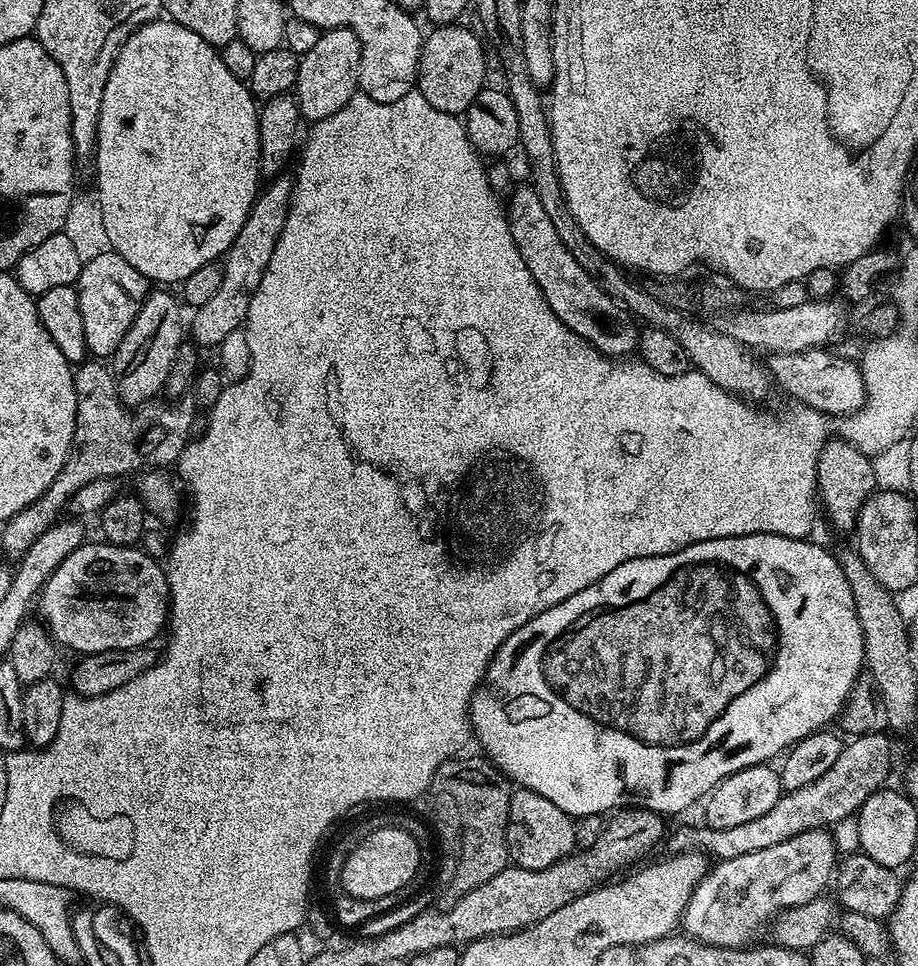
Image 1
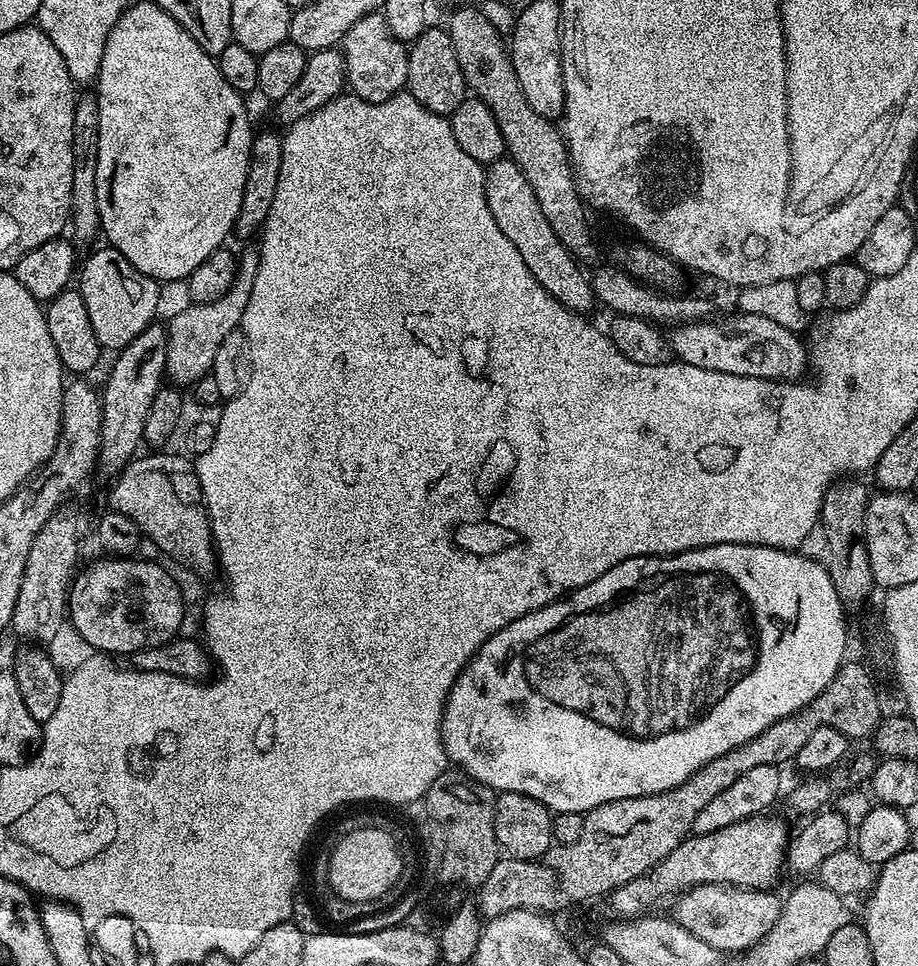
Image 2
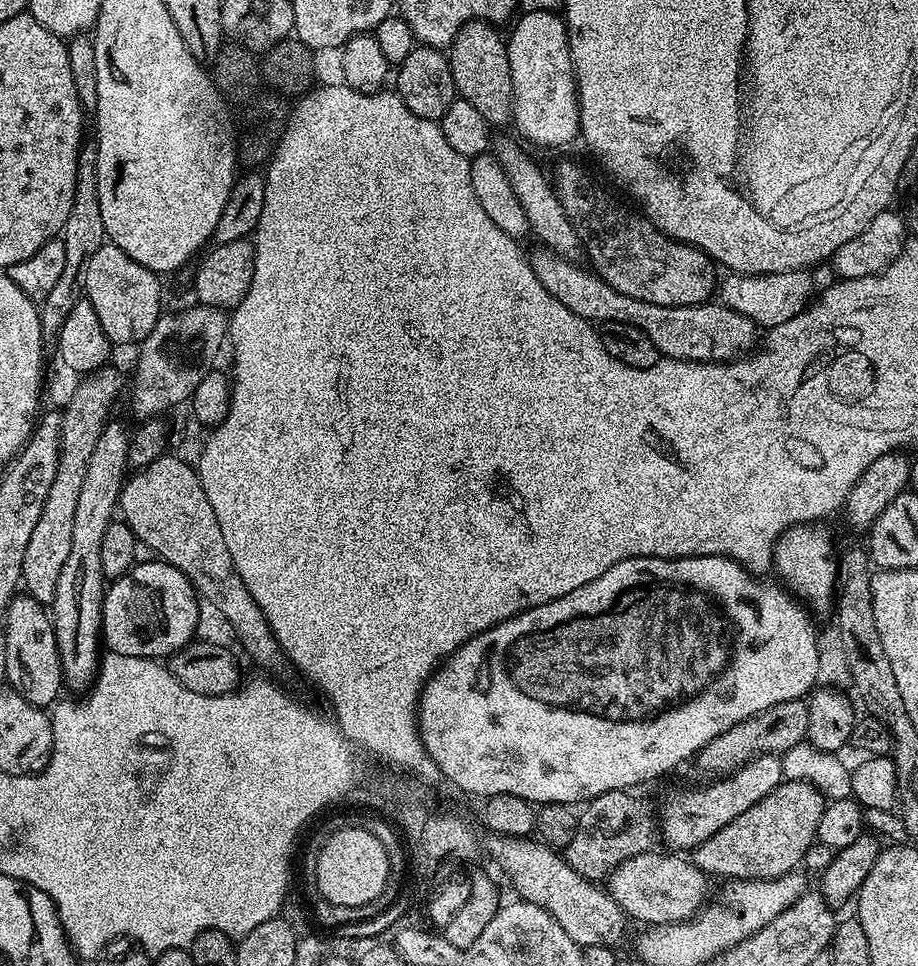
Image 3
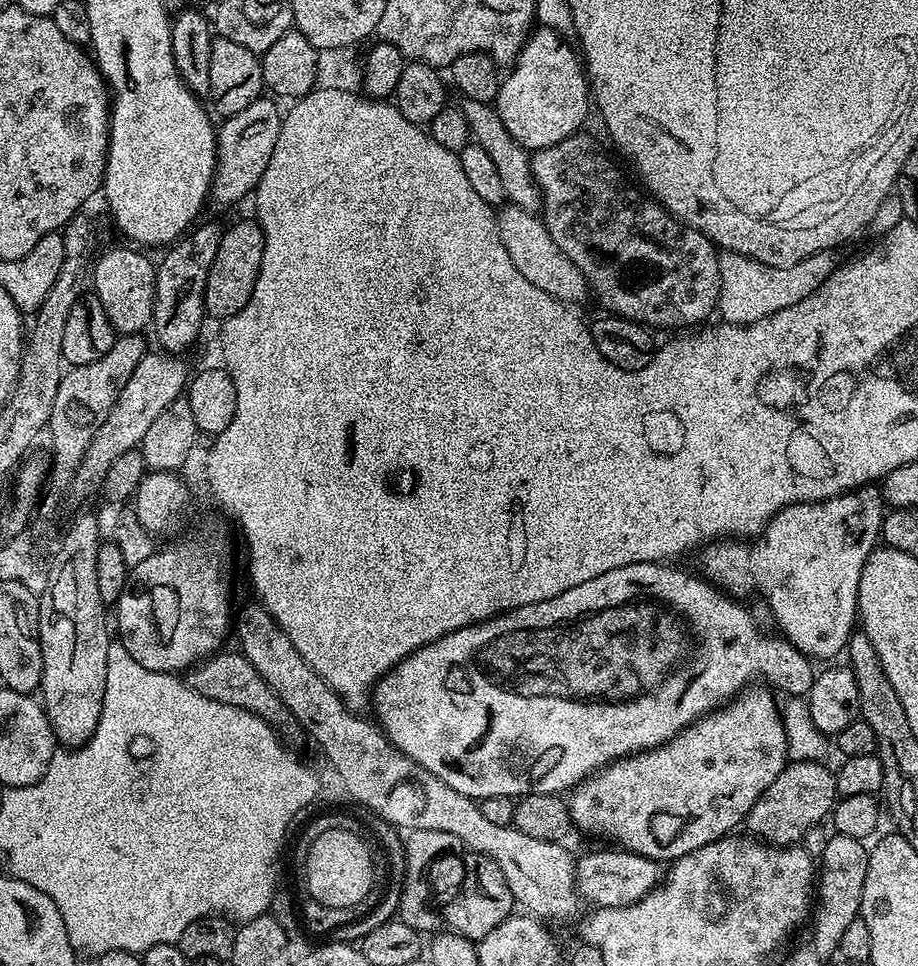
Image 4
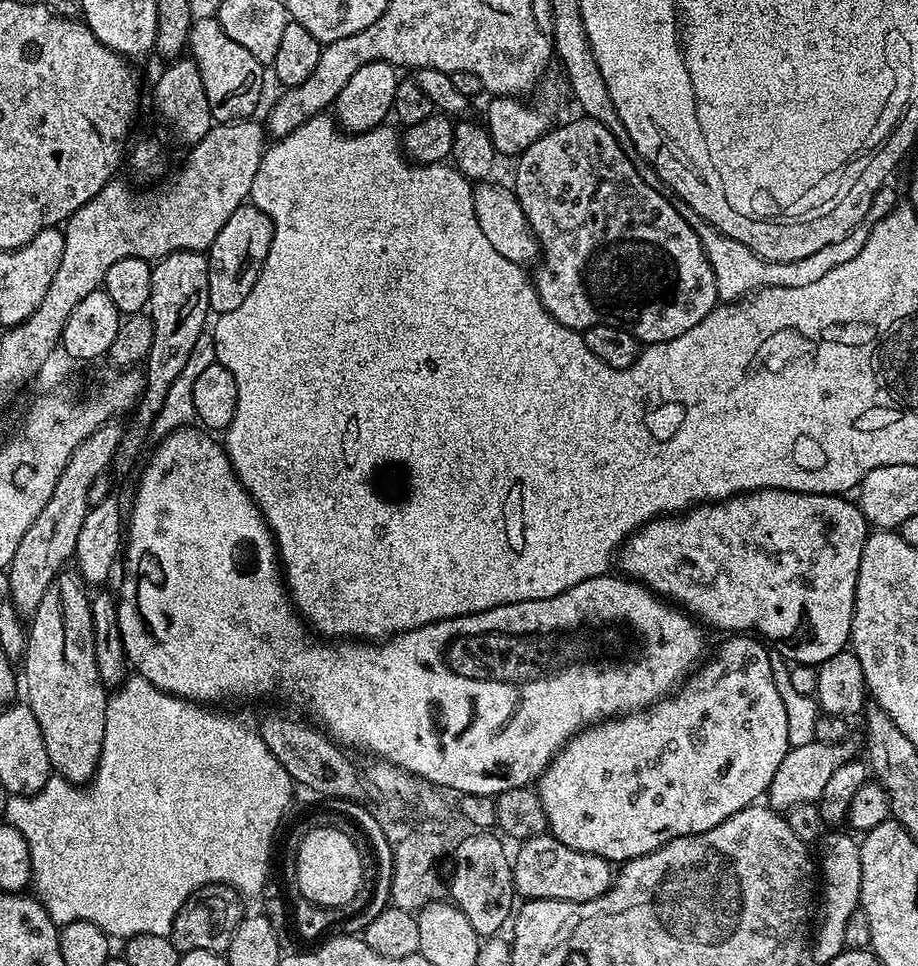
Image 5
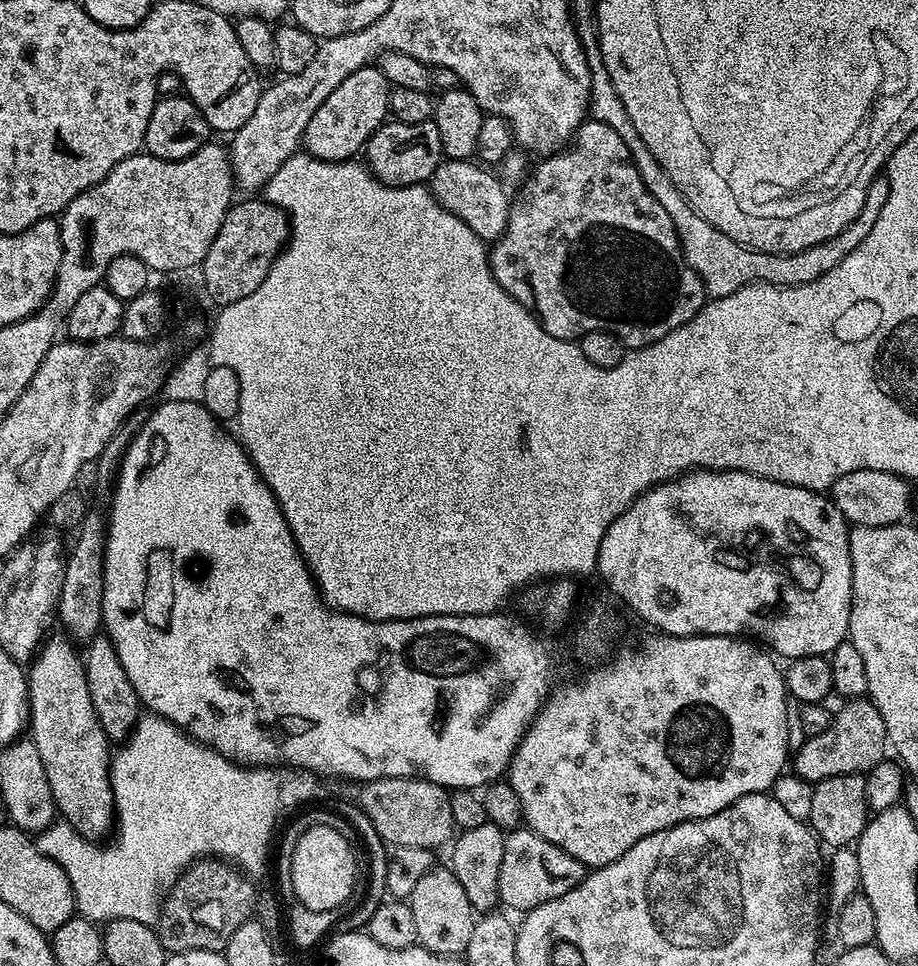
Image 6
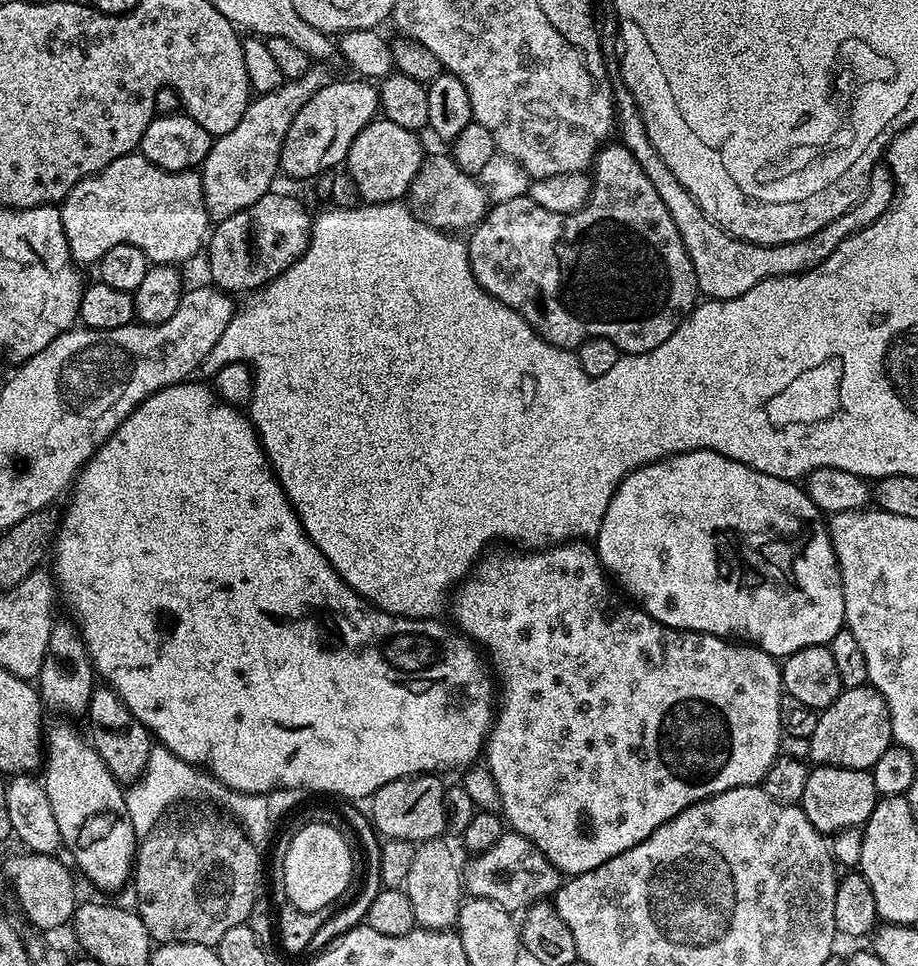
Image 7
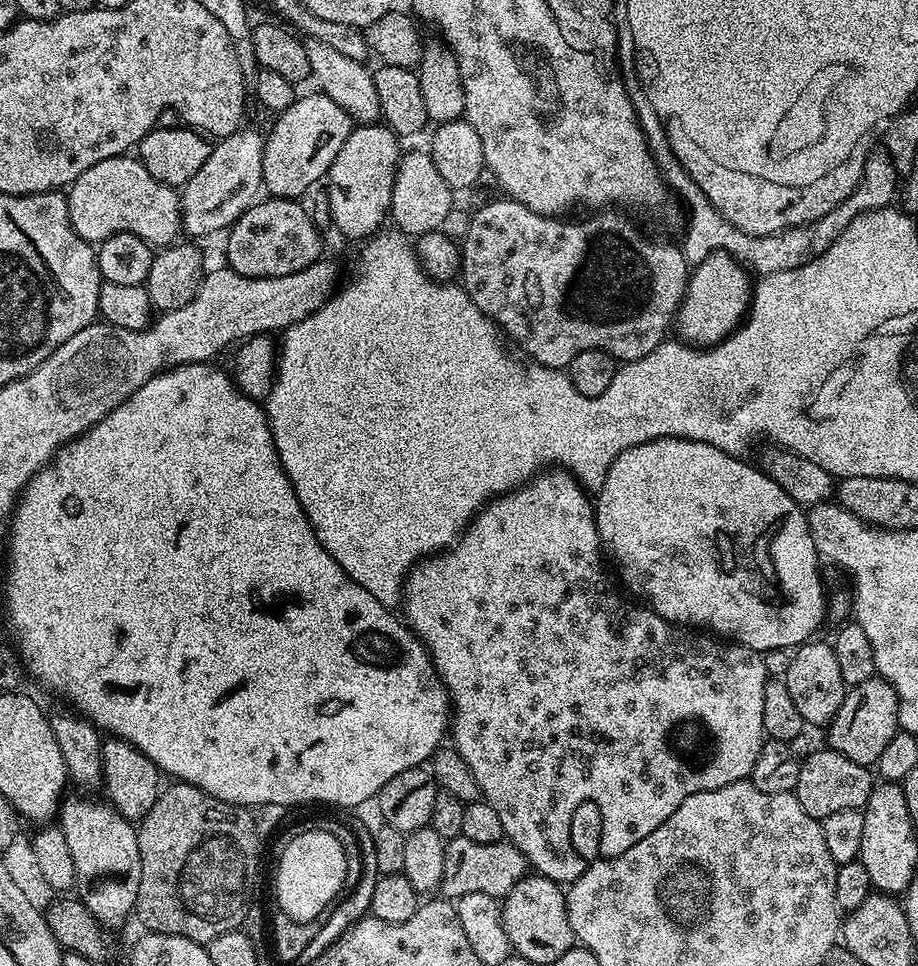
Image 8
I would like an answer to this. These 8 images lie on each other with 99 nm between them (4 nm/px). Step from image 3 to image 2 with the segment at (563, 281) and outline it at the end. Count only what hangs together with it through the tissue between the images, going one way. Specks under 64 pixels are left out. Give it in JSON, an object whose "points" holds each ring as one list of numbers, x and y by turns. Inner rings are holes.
{"points":[[737,311,736,316,721,320,709,318,689,324,677,324,667,333,672,355,679,363,698,366,702,370,718,370,722,374,738,374,767,380,799,381,810,368,805,341,786,326,770,322,758,314]]}

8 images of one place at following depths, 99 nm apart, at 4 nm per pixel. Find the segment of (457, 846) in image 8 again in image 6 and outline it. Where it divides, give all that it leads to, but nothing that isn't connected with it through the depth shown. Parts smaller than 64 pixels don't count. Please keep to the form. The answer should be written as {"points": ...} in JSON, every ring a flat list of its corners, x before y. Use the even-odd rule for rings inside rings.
{"points":[[527,826,513,828,504,838,499,883,500,904,513,908,517,914,529,912,534,906,542,906,542,902,562,898,566,890,574,890,574,886,583,882,585,875,586,865,578,862,578,858,570,858,570,854,554,846,554,842,546,842,546,838]]}

